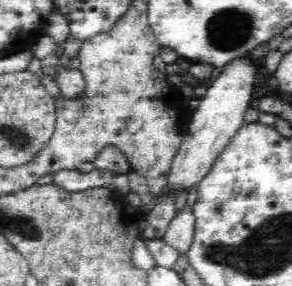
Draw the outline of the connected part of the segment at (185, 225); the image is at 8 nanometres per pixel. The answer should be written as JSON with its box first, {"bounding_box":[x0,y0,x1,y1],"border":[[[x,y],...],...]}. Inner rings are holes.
{"bounding_box":[163,204,195,256],"border":[[[185,204],[183,211],[176,213],[175,219],[171,223],[163,241],[176,249],[181,256],[186,255],[191,247],[195,231],[193,206]]]}

